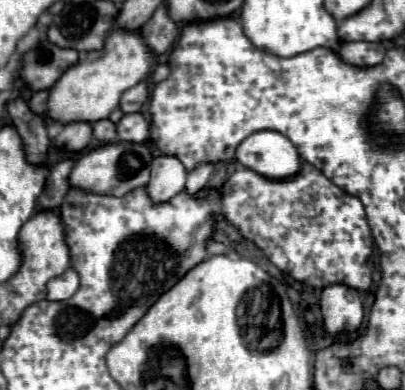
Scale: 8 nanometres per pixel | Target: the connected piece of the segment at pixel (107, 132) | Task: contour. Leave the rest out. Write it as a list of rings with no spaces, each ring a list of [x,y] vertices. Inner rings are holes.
[[[111,121],[93,123],[93,139],[99,143],[113,143],[117,139],[115,123],[111,123]]]

